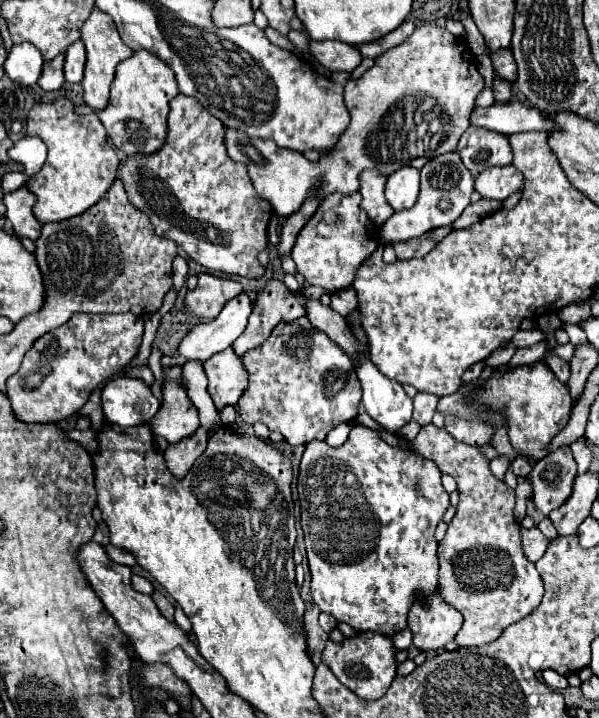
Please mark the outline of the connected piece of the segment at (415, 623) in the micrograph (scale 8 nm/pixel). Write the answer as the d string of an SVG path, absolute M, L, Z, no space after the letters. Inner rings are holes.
M435 594L415 602L409 610L409 630L413 632L413 644L421 652L439 650L449 644L461 630L461 624L461 614L443 604L441 596Z

